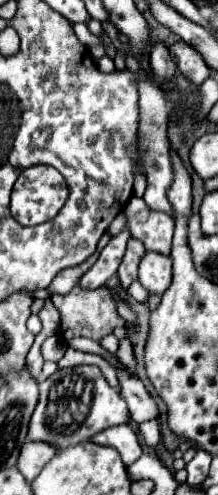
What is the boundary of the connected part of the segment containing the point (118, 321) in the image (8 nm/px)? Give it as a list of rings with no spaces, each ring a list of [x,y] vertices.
[[[79,284],[69,294],[53,294],[51,302],[61,314],[61,326],[59,332],[65,340],[85,336],[91,340],[99,340],[113,332],[117,326],[125,326],[123,318],[117,314],[117,302],[111,296],[109,286],[99,286],[95,290],[83,290]]]

